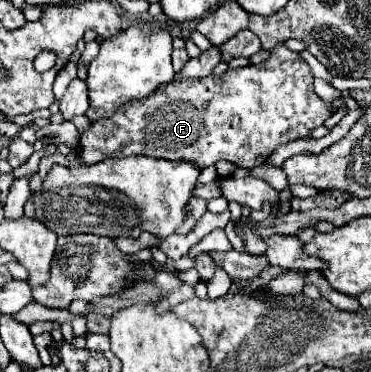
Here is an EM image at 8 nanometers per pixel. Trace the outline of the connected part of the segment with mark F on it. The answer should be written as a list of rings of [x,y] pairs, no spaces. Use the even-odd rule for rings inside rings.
[[[277,45],[271,49],[271,57],[259,65],[227,69],[221,77],[209,75],[205,79],[171,81],[169,85],[161,85],[161,89],[143,101],[129,101],[121,105],[113,117],[99,119],[87,131],[83,131],[79,151],[85,165],[99,163],[105,157],[149,155],[171,161],[193,161],[199,169],[215,165],[221,159],[231,161],[243,169],[253,169],[257,167],[257,159],[259,165],[263,165],[279,145],[309,137],[311,129],[323,125],[329,115],[331,113],[325,103],[313,91],[313,73],[309,65],[305,65],[299,53],[289,51],[285,45]]]

